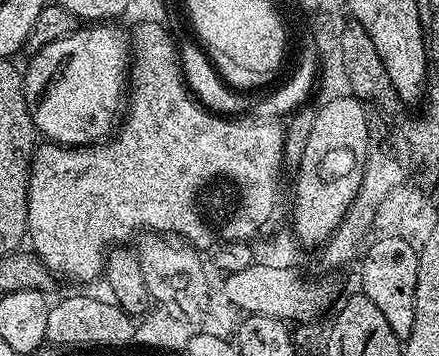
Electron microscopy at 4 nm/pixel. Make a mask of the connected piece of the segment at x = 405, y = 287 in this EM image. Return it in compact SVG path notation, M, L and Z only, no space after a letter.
M376 237L374 241L371 247L370 245L366 247L361 258L361 263L363 262L363 271L359 274L360 280L363 281L361 293L369 300L373 300L373 304L380 310L381 316L385 316L389 328L393 328L398 338L406 340L413 332L419 253L405 240Z

